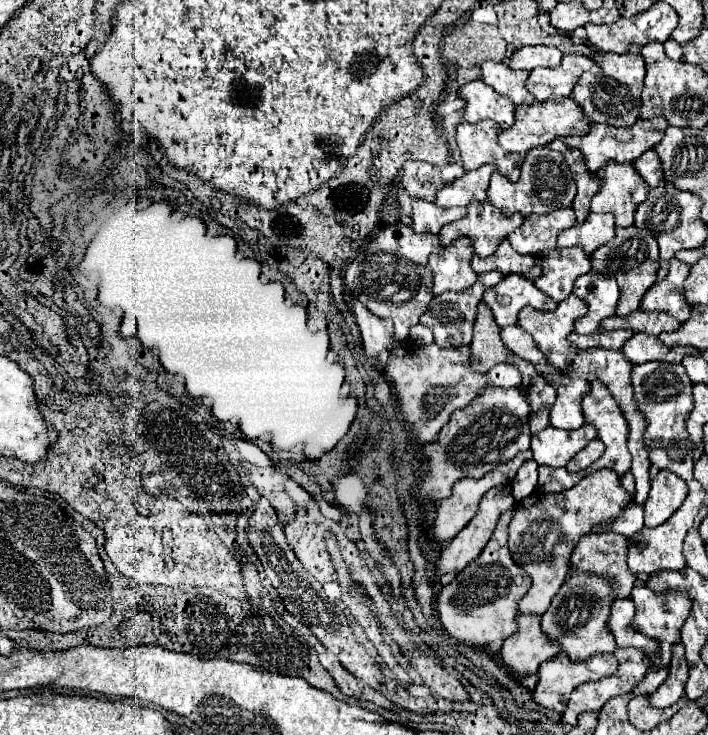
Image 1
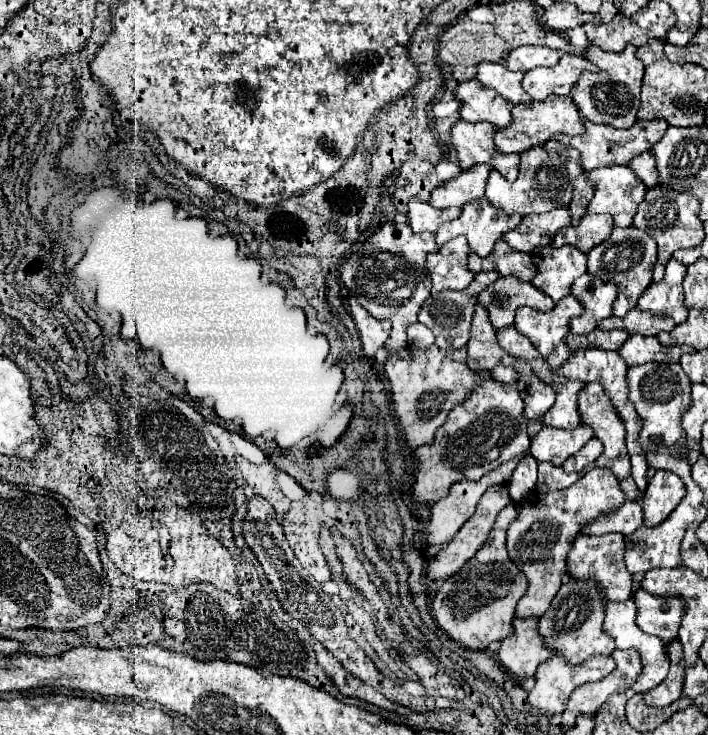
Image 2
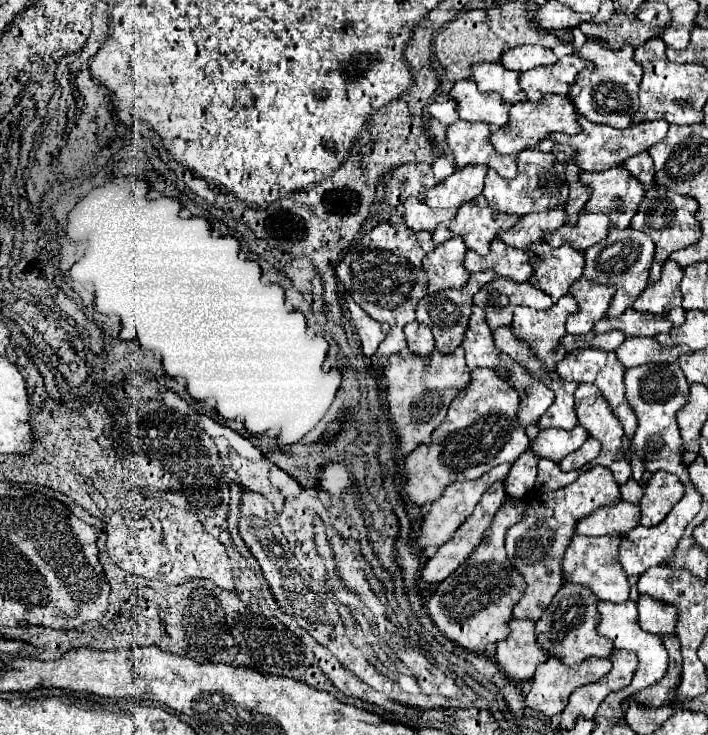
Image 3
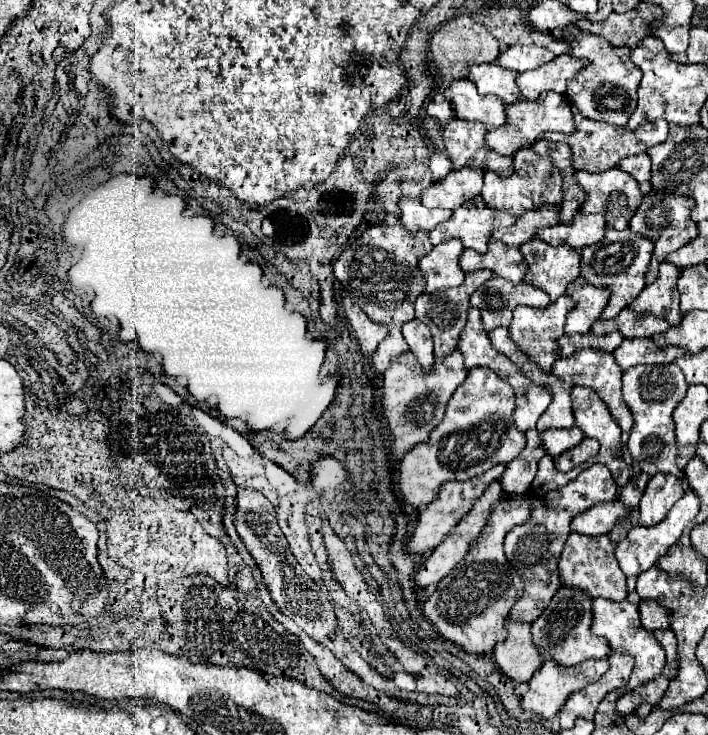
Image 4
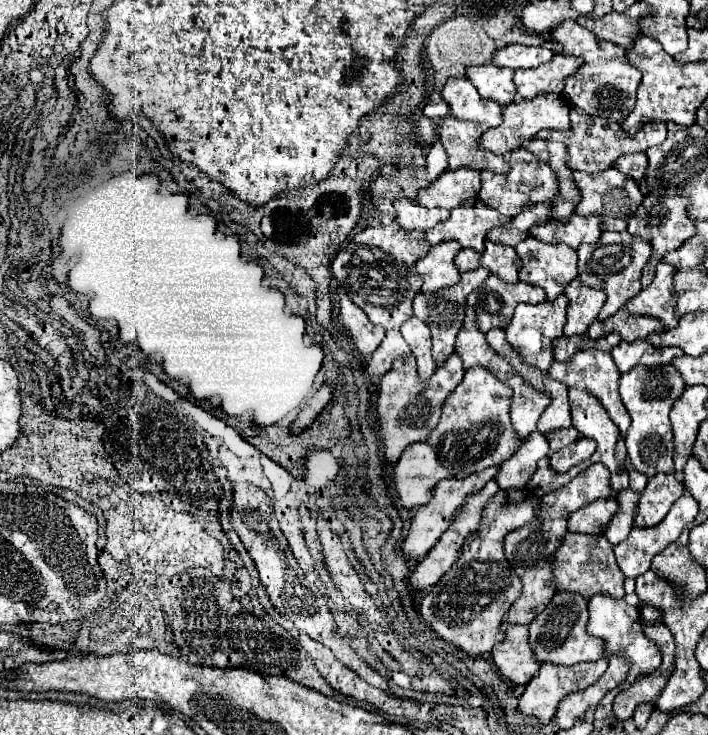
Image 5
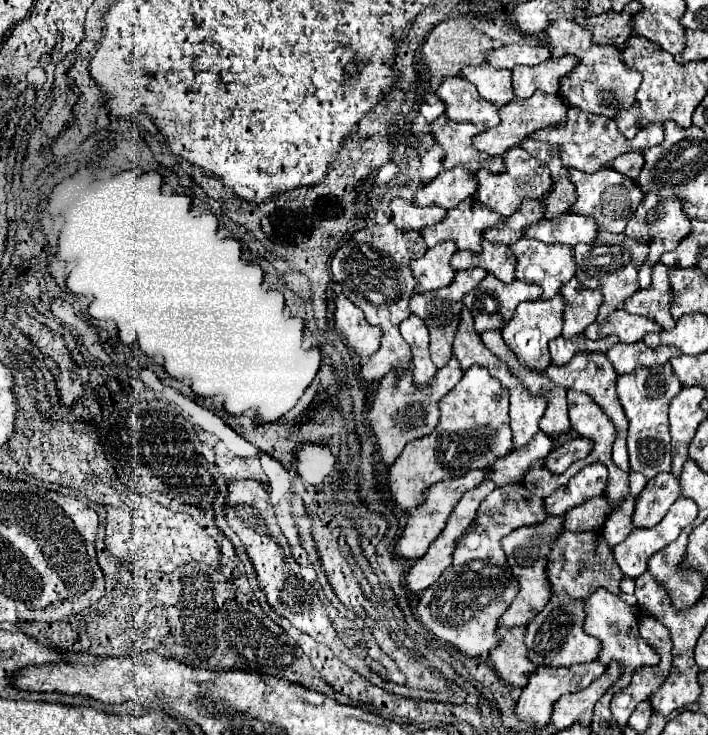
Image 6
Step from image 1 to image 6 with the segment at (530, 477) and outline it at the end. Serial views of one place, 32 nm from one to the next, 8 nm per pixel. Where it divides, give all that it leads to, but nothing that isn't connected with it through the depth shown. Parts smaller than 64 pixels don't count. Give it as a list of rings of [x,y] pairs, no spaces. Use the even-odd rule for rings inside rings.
[[[540,432],[536,434],[536,440],[528,444],[528,448],[514,450],[502,458],[496,458],[488,468],[488,480],[492,480],[496,486],[504,486],[506,482],[522,482],[526,470],[534,466],[534,462],[542,460],[550,450],[552,440]]]

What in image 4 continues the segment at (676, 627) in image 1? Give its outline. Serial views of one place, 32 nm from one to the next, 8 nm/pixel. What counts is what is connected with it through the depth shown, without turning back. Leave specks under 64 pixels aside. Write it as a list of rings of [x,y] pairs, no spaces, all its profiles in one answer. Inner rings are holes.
[[[642,600],[640,606],[640,622],[644,624],[644,628],[670,628],[668,626],[668,610],[660,608],[660,604],[652,604],[650,600]]]

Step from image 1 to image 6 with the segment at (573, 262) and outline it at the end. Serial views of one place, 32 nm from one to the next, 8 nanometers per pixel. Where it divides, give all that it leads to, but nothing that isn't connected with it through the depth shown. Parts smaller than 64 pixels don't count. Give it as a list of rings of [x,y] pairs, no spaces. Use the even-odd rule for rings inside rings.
[[[520,238],[510,244],[510,250],[516,256],[516,278],[538,284],[542,288],[540,298],[544,300],[556,296],[576,272],[576,264],[572,264],[572,248],[568,246]]]

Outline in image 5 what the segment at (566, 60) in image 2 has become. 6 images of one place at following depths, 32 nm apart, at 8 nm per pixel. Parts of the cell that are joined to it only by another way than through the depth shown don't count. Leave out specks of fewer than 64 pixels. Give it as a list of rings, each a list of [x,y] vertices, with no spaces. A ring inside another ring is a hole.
[[[554,56],[550,62],[540,64],[538,68],[516,70],[514,84],[520,98],[532,98],[538,92],[562,92],[564,78],[576,72],[580,58],[576,56]]]

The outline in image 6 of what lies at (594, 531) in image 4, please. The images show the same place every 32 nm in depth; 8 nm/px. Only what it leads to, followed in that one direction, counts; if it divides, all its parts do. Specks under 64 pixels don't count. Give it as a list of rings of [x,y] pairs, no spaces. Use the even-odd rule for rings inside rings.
[[[588,498],[576,508],[570,508],[564,516],[564,528],[570,532],[584,532],[584,530],[596,530],[604,526],[608,516],[608,504],[604,504],[604,498]]]

